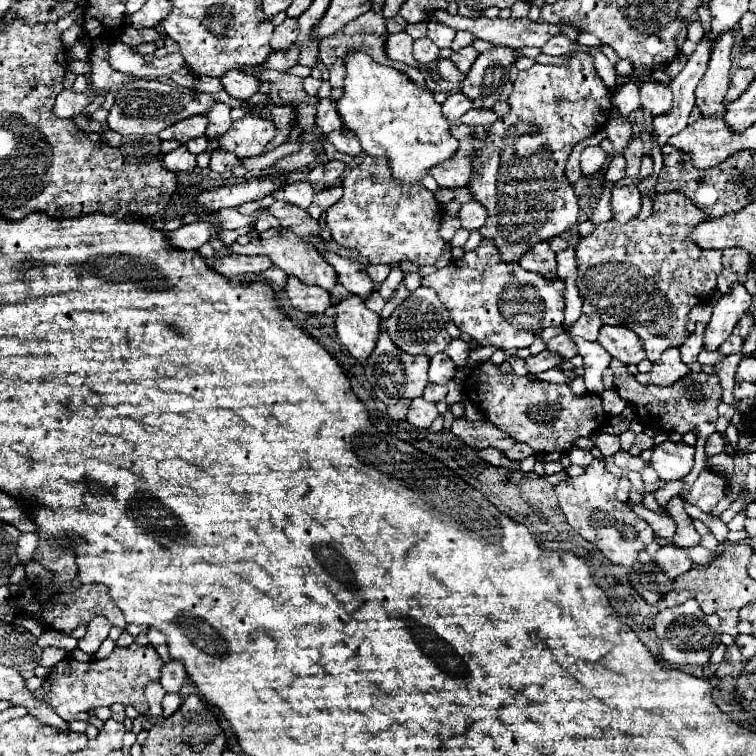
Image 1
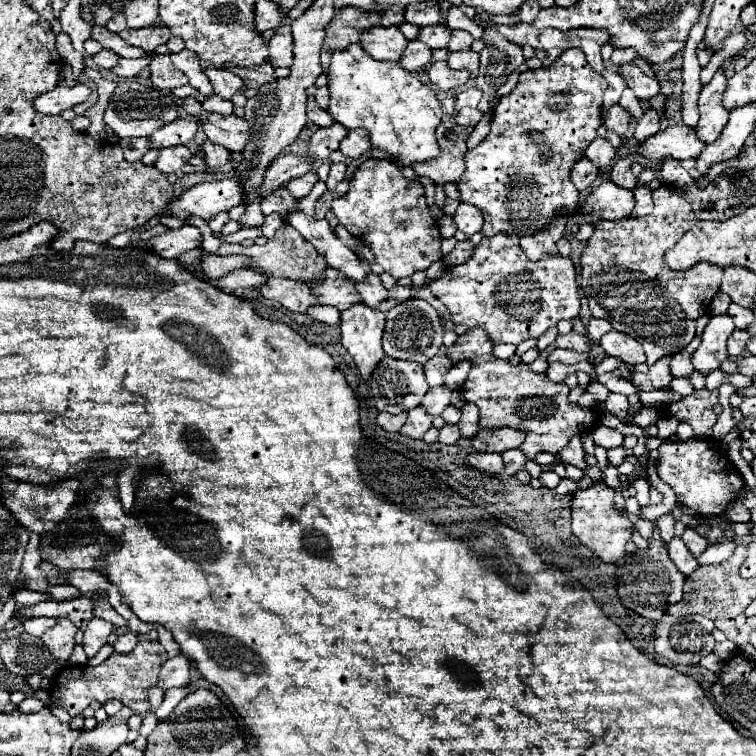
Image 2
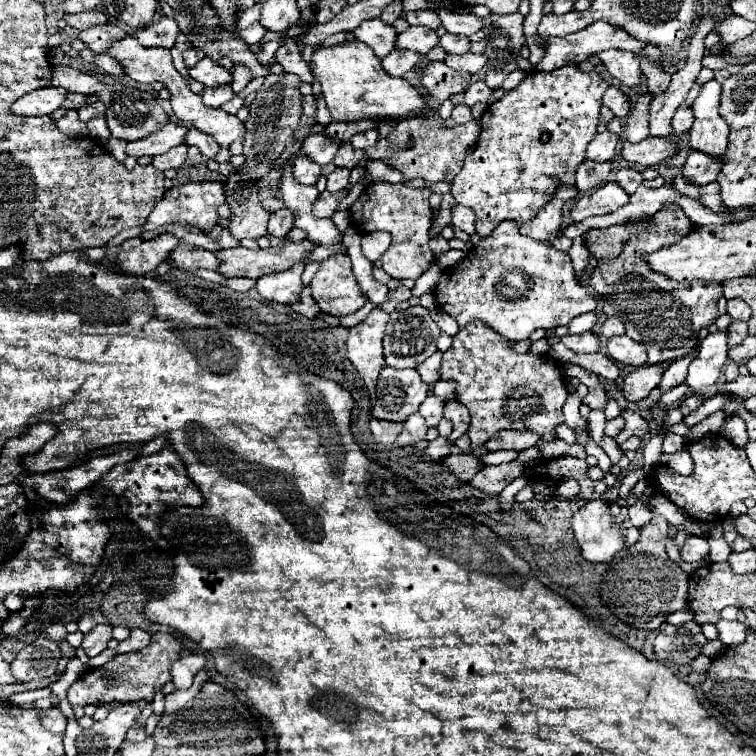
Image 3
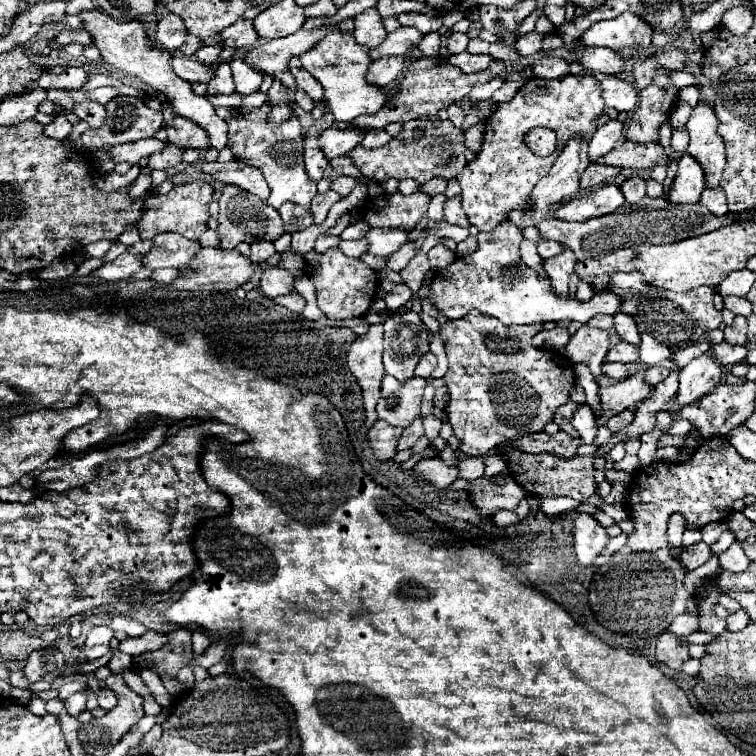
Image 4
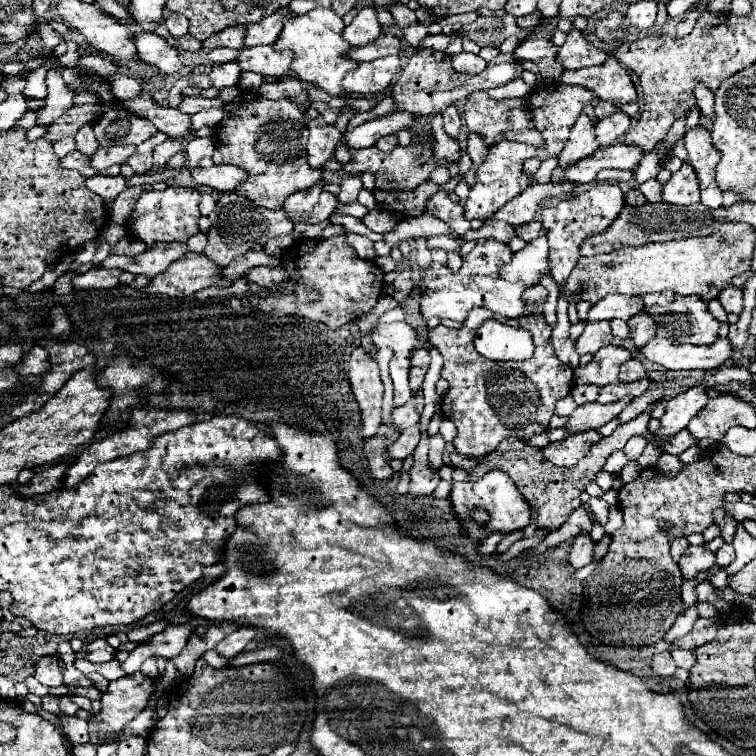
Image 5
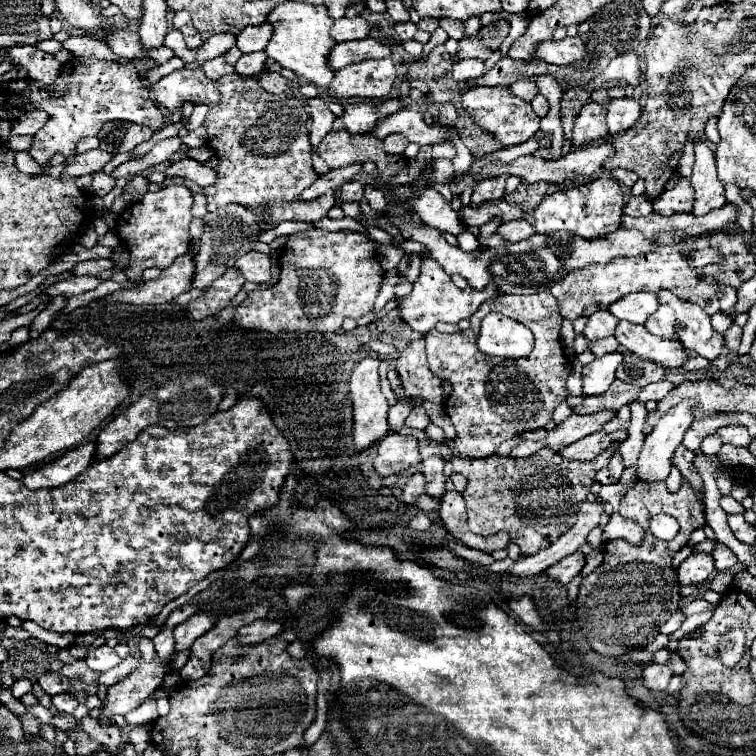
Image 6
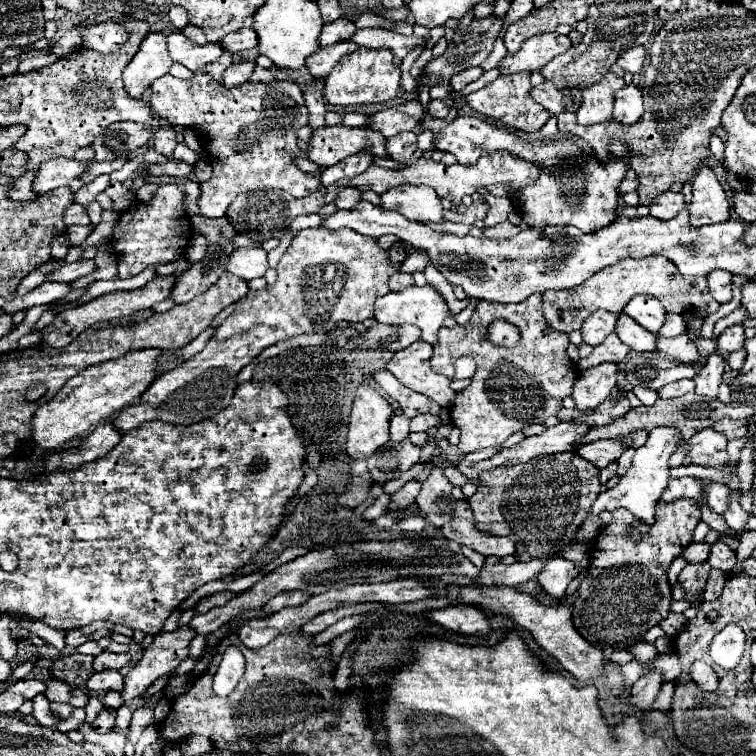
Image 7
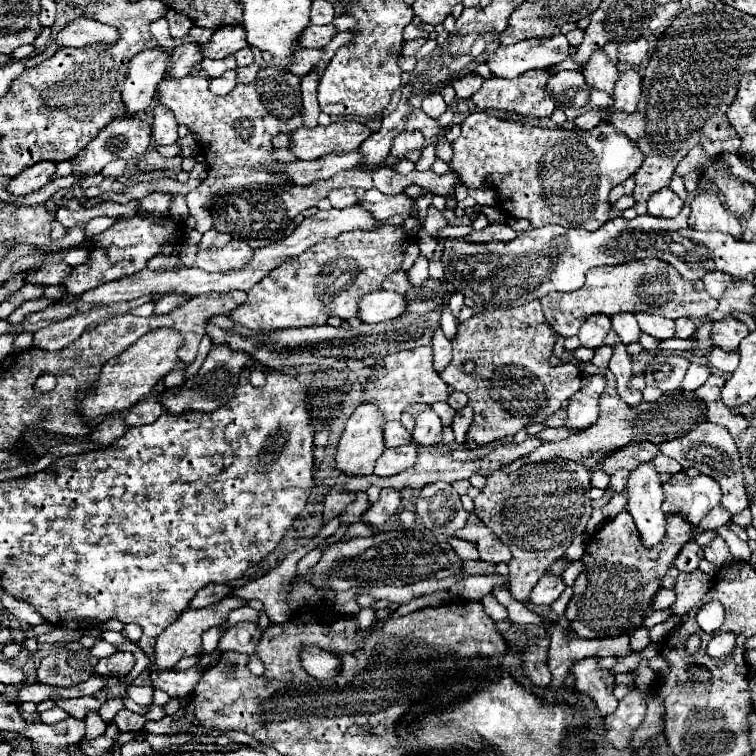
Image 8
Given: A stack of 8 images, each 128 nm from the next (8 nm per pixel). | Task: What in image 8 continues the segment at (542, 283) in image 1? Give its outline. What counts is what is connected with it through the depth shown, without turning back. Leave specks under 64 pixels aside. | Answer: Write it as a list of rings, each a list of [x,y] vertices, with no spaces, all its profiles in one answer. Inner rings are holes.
[[[372,292],[360,300],[360,318],[364,322],[386,322],[394,320],[408,308],[404,294],[398,292]],[[636,312],[634,316],[636,316],[642,332],[646,332],[658,340],[674,338],[674,320],[658,316],[658,314],[646,314],[646,312]],[[436,328],[434,336],[432,336],[432,350],[434,350],[434,368],[436,372],[440,372],[444,366],[448,366],[448,362],[452,360],[452,344],[450,342],[438,342],[444,340],[444,334],[440,328]]]

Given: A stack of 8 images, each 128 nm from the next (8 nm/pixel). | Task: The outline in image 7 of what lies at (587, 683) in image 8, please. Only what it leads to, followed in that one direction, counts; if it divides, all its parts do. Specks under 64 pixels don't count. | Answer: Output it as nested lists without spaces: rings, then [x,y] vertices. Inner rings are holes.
[[[470,584],[464,587],[464,591],[460,591],[458,597],[459,603],[464,604],[480,604],[488,610],[500,612],[510,616],[516,624],[520,624],[522,628],[530,630],[532,636],[538,640],[538,644],[550,652],[574,678],[578,676],[598,676],[602,670],[602,662],[604,662],[604,654],[602,650],[590,646],[584,638],[580,638],[578,630],[572,624],[572,604],[560,604],[560,606],[542,606],[536,598],[532,598],[530,594],[518,592],[516,588],[508,588],[508,586],[482,586],[482,584]]]

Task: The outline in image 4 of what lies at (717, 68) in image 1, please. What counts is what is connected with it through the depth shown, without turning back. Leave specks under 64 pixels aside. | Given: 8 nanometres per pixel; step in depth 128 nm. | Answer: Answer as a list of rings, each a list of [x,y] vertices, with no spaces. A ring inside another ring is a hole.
[[[698,102],[698,106],[692,108],[686,128],[690,134],[688,154],[702,164],[706,172],[706,186],[718,186],[726,164],[726,156],[724,156],[724,140],[716,130],[714,108],[706,102]]]

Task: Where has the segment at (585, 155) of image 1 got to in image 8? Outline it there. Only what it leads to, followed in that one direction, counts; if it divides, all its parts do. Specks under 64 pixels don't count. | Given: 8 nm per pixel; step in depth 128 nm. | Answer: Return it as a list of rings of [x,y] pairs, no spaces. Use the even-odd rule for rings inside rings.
[[[626,70],[620,74],[614,86],[614,108],[626,114],[636,112],[640,100],[640,74],[636,70]]]

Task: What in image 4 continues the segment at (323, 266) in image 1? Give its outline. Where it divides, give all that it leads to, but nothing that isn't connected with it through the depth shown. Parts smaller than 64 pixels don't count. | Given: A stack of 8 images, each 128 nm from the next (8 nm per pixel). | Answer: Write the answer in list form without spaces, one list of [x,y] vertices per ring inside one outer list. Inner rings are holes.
[[[362,238],[362,240],[356,240],[356,242],[340,242],[336,248],[340,248],[344,254],[348,254],[348,256],[362,256],[364,252],[366,252],[366,248],[368,248],[368,242]],[[202,248],[196,258],[180,268],[182,270],[182,276],[176,278],[172,282],[172,288],[176,290],[192,290],[192,292],[212,292],[212,290],[234,290],[238,286],[242,286],[244,282],[248,282],[256,270],[260,268],[262,264],[258,262],[252,262],[248,256],[240,254],[238,250],[220,250],[220,248]],[[192,268],[196,270],[196,276],[198,278],[192,278]]]

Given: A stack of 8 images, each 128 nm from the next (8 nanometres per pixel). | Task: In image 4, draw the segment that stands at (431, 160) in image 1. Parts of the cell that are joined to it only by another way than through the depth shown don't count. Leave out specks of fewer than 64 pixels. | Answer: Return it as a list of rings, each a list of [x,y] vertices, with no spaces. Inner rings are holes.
[[[338,28],[326,38],[322,38],[312,50],[304,52],[300,60],[302,60],[302,66],[322,84],[326,104],[330,104],[328,110],[338,122],[350,122],[360,114],[378,112],[384,106],[384,102],[394,98],[394,92],[386,92],[384,88],[372,86],[366,80],[368,66],[372,64],[370,50],[360,46],[350,34],[342,34]]]

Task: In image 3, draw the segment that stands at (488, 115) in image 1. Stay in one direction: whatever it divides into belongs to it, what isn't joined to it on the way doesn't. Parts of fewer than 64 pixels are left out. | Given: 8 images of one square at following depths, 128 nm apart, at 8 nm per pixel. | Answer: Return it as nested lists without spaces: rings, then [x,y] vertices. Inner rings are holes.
[[[464,104],[454,106],[454,110],[452,110],[452,118],[454,118],[454,122],[458,122],[458,124],[466,124],[466,122],[474,120],[474,118],[472,118],[470,108],[468,108],[468,106],[464,106]]]

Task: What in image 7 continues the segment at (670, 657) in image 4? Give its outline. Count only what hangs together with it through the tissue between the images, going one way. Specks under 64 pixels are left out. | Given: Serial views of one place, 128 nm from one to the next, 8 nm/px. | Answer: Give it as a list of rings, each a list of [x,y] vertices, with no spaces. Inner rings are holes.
[[[650,670],[648,674],[644,674],[630,692],[630,702],[640,708],[640,710],[648,710],[652,706],[652,702],[656,700],[660,686],[664,682],[664,676],[658,670]]]

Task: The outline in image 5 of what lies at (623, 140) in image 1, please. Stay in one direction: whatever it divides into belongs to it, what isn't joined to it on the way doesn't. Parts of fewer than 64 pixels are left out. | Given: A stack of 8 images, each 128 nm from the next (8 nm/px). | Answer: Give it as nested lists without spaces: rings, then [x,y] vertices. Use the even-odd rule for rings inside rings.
[[[610,58],[602,66],[582,68],[576,72],[564,72],[558,82],[572,84],[572,86],[586,86],[598,98],[612,102],[612,104],[626,104],[636,100],[636,88],[620,62]]]

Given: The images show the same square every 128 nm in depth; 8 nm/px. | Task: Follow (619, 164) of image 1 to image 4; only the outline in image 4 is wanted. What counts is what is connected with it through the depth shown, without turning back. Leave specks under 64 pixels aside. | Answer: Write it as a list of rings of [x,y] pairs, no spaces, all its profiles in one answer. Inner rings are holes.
[[[640,176],[626,178],[626,180],[622,182],[620,190],[622,190],[626,202],[630,202],[630,204],[636,204],[636,202],[640,202],[640,200],[646,196],[646,184],[644,184],[644,180],[642,180]]]

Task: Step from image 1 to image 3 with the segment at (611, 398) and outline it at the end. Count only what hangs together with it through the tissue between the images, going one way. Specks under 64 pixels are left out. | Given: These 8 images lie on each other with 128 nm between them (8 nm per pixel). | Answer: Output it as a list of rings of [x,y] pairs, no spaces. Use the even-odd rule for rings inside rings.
[[[624,408],[624,410],[620,412],[620,416],[626,421],[622,432],[615,438],[618,444],[623,444],[631,436],[642,436],[642,434],[648,430],[646,418],[642,418],[638,412]]]

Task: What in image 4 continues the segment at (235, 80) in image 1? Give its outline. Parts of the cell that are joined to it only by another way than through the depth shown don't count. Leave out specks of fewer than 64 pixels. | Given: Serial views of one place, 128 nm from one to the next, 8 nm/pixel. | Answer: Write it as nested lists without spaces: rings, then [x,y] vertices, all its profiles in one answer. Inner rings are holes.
[[[186,56],[172,58],[172,68],[186,82],[210,82],[214,74],[212,64],[202,64],[196,58],[186,58]]]

